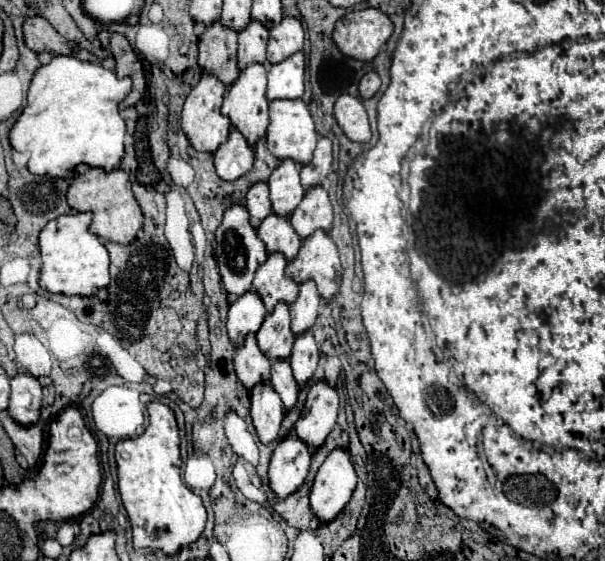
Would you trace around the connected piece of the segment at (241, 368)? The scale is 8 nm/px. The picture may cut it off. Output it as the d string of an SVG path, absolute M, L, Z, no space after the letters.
M247 334L243 346L239 346L235 352L233 364L237 378L243 382L247 390L251 390L257 382L265 382L271 378L269 376L271 358L259 350L255 334Z

